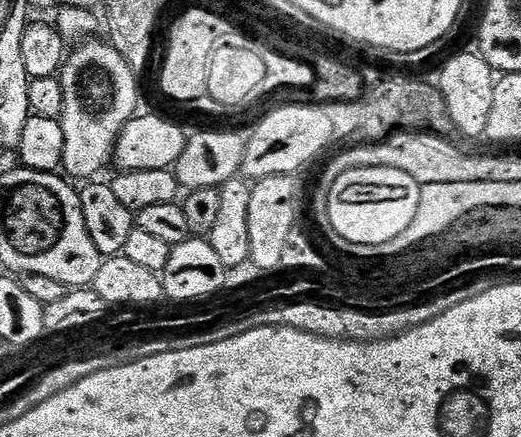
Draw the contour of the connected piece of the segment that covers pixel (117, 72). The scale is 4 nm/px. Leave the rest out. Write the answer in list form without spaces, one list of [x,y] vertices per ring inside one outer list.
[[[92,38],[81,48],[67,53],[58,79],[64,103],[59,119],[64,135],[62,168],[69,177],[77,176],[80,182],[88,182],[99,177],[96,175],[103,170],[104,163],[113,157],[120,132],[128,120],[137,115],[136,103],[140,100],[140,92],[136,89],[138,76],[111,43],[104,41],[103,44],[100,38]]]

